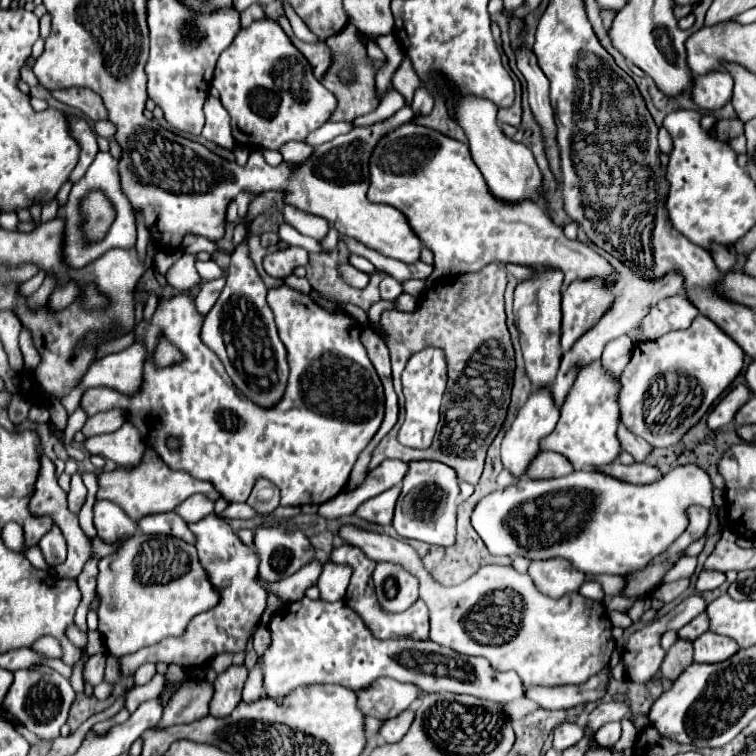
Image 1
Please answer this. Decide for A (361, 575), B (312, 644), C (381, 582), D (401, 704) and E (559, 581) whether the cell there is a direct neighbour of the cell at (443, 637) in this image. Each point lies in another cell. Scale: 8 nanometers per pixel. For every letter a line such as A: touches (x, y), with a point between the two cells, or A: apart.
A: touches (428, 615)
B: touches (478, 656)
C: touches (407, 571)
D: apart
E: touches (544, 593)

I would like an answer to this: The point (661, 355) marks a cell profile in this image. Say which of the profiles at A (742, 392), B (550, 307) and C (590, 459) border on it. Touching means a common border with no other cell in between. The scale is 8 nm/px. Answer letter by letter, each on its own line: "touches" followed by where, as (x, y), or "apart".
A: touches (712, 405)
B: apart
C: touches (617, 402)

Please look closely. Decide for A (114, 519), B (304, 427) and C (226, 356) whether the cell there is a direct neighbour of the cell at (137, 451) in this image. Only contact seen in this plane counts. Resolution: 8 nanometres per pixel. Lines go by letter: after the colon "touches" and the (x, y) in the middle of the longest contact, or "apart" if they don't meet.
A: apart
B: touches (137, 431)
C: apart

